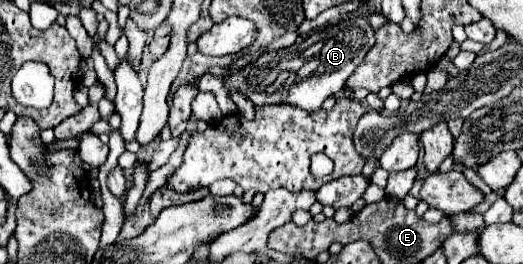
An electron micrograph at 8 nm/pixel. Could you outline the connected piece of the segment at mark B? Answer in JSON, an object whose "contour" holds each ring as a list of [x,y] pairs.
{"contour":[[[364,17],[346,19],[324,31],[308,33],[300,45],[294,43],[292,47],[264,53],[242,69],[226,71],[226,75],[222,75],[222,83],[228,95],[238,91],[246,95],[256,107],[288,103],[314,113],[318,107],[322,107],[326,97],[336,95],[344,87],[346,79],[354,73],[372,45],[374,31],[368,21]]]}

